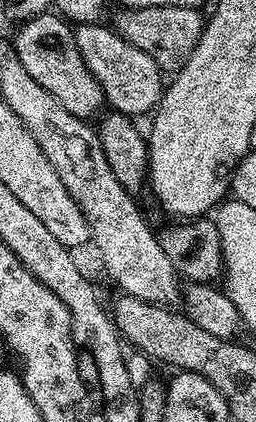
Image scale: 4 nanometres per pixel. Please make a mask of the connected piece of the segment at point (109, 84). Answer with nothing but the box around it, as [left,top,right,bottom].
[75,23,166,119]

